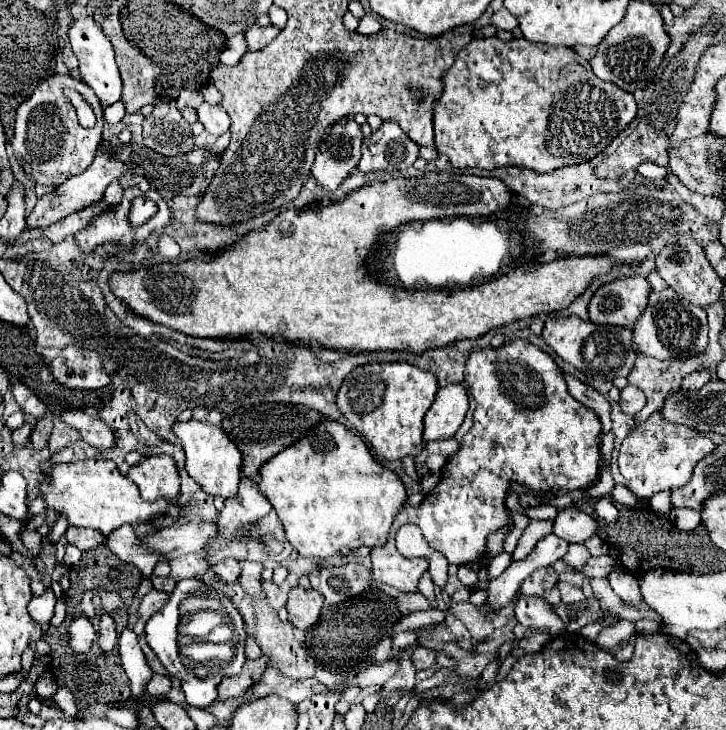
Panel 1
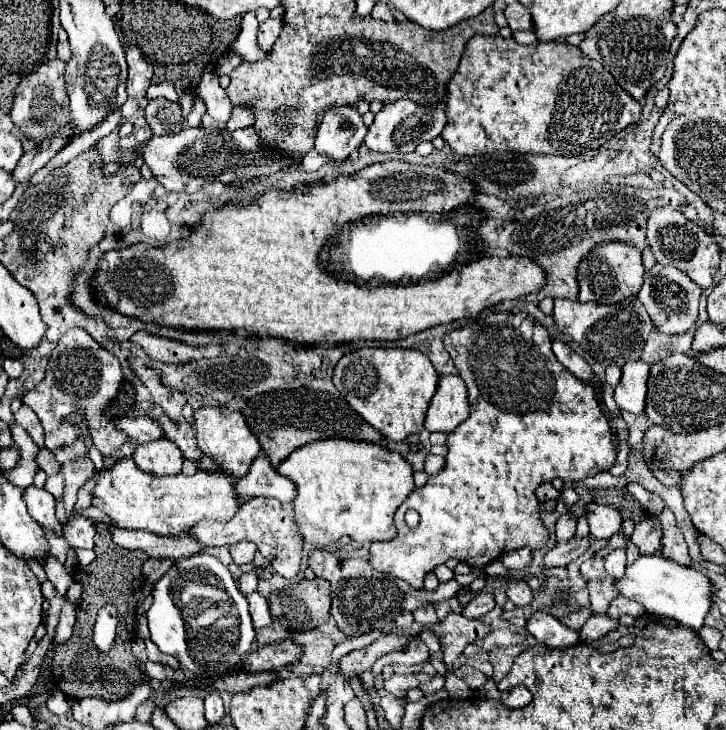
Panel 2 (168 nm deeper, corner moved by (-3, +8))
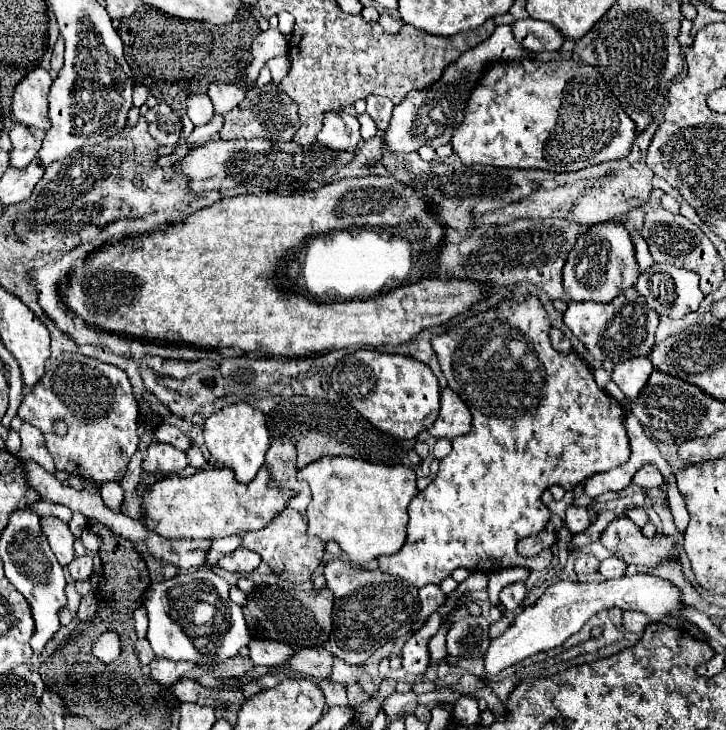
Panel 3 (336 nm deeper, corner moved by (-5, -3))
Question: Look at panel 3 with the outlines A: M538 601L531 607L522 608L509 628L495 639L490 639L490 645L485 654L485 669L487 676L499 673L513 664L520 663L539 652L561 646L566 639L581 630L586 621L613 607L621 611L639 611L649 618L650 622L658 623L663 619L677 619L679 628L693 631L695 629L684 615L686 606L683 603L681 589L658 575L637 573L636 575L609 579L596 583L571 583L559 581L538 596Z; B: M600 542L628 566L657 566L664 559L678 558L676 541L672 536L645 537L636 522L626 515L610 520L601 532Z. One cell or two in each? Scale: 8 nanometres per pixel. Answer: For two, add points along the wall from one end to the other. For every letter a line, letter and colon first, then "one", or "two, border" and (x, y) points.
A: one
B: one

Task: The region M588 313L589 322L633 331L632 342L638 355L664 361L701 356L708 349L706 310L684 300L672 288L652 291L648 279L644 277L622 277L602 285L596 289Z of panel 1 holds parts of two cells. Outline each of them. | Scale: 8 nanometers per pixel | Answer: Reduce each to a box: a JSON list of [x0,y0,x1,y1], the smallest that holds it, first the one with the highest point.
[[589,275,651,331],[632,288,708,360]]

